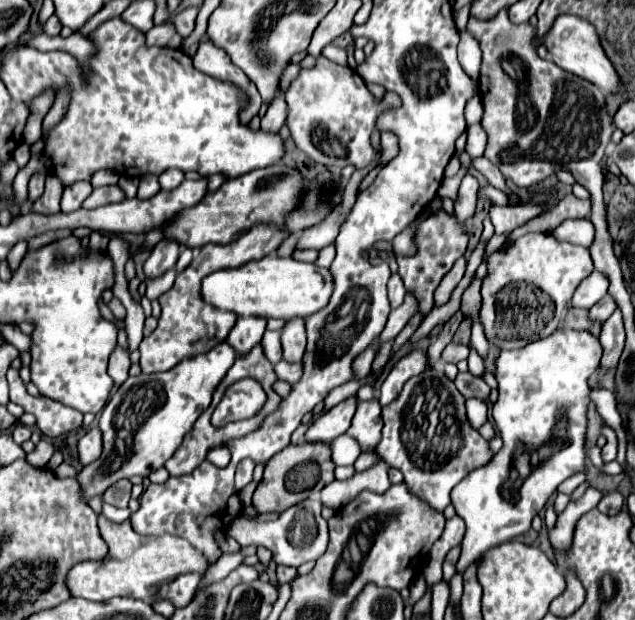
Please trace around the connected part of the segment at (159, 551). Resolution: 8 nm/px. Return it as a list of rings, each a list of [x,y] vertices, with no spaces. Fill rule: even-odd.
[[[101,512],[95,514],[99,518],[99,530],[103,532],[103,540],[107,542],[109,552],[103,560],[85,560],[75,564],[67,572],[65,582],[75,598],[105,602],[115,596],[125,596],[149,602],[149,598],[155,596],[155,590],[159,590],[161,584],[175,580],[179,574],[195,570],[199,570],[199,574],[205,574],[209,568],[199,550],[195,550],[189,542],[175,538],[173,534],[165,534],[159,538],[141,538],[139,534],[135,534],[135,530],[131,530],[129,522],[115,524]]]

